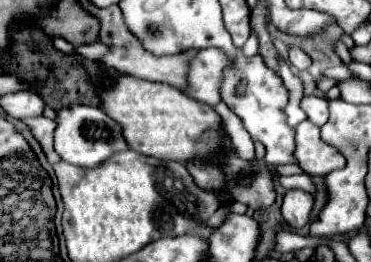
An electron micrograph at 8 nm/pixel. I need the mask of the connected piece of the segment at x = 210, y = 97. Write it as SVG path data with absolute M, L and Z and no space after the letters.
M218 49L198 51L188 63L186 73L188 87L185 91L188 97L206 103L210 107L216 107L220 103L218 83L222 81L222 69L226 65L230 65L230 61Z

